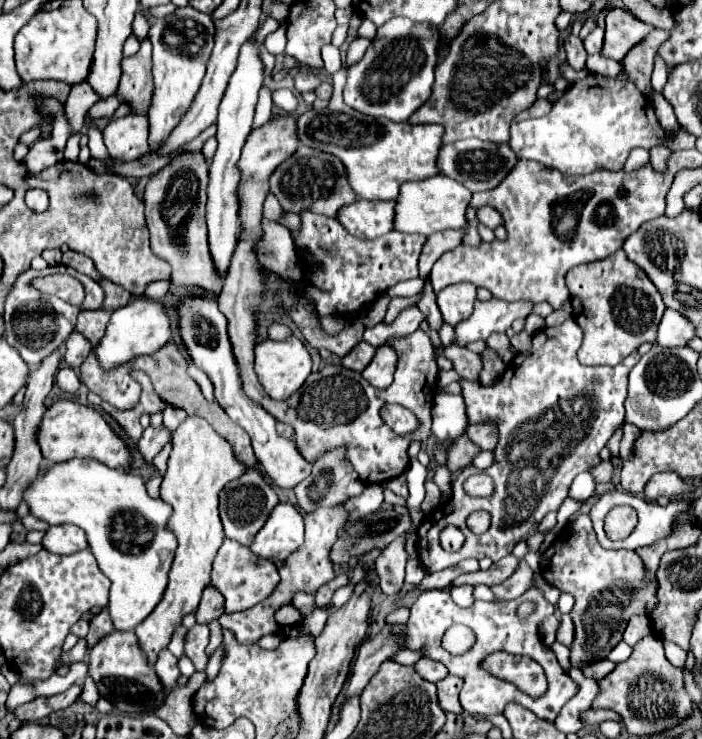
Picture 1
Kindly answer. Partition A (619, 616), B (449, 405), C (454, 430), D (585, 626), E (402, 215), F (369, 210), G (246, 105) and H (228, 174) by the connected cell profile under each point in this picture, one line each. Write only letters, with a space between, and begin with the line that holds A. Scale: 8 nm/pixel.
A D
B C
E
F
G H

